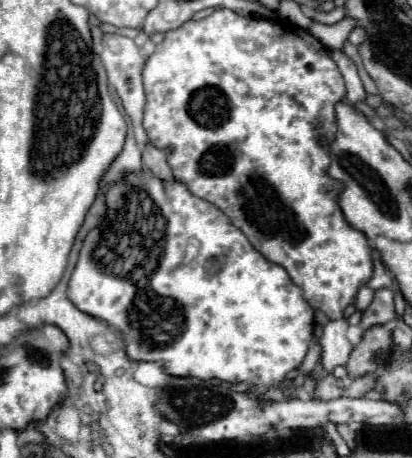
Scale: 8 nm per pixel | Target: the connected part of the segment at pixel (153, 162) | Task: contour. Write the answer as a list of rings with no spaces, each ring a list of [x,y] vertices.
[[[151,143],[145,145],[143,149],[143,167],[155,175],[157,179],[165,179],[165,181],[173,181],[173,173],[171,167],[165,161],[165,153],[159,151],[157,147],[153,147]]]

